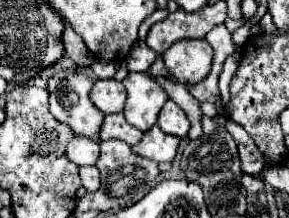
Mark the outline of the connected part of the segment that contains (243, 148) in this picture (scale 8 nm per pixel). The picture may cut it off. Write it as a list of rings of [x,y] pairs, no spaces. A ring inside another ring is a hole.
[[[230,118],[226,120],[226,130],[234,136],[234,140],[238,144],[242,172],[252,174],[252,176],[258,176],[264,170],[264,166],[266,166],[264,154],[258,150],[258,146],[250,138],[250,134],[246,134],[246,130],[242,126],[238,126],[236,122],[230,122]]]

